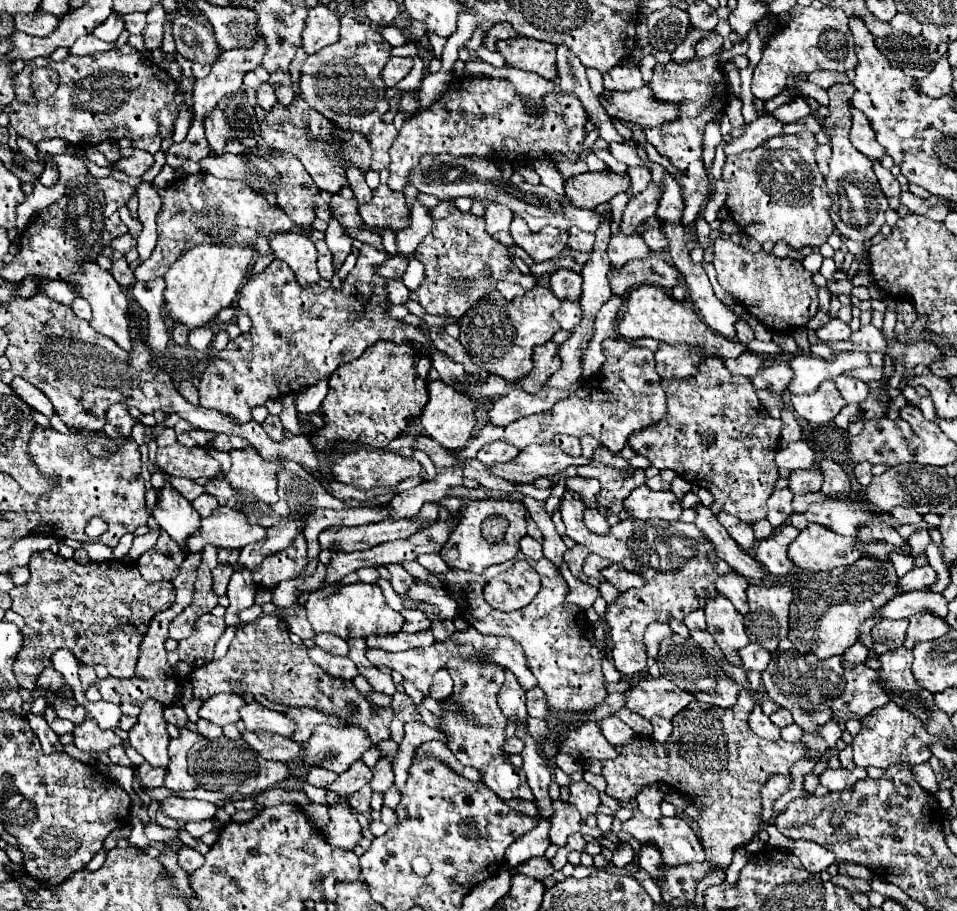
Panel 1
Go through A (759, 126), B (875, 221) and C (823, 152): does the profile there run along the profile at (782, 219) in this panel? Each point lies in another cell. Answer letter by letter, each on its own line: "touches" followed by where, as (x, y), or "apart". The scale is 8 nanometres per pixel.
A: touches (757, 146)
B: touches (830, 205)
C: touches (817, 164)

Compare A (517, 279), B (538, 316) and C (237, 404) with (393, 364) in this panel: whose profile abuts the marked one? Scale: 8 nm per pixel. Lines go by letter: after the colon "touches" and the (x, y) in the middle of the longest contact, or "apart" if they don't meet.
A: apart
B: apart
C: touches (372, 345)

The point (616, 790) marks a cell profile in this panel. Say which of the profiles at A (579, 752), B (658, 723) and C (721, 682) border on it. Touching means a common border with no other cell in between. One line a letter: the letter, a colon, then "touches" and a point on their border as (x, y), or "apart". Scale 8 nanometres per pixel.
A: touches (614, 757)
B: touches (668, 735)
C: touches (719, 706)

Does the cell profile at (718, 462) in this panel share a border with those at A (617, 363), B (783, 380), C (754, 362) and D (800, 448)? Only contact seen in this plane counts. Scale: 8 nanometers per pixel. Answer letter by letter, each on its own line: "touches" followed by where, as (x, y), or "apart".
A: touches (661, 420)
B: touches (752, 384)
C: touches (730, 371)
D: touches (774, 457)

